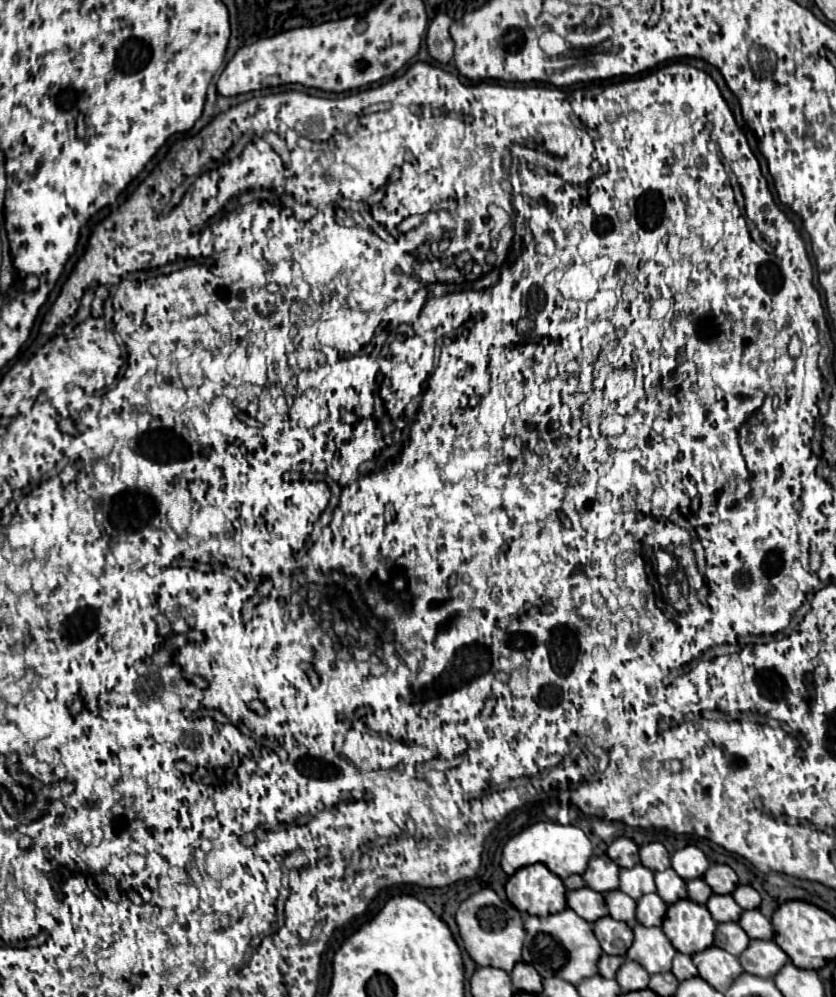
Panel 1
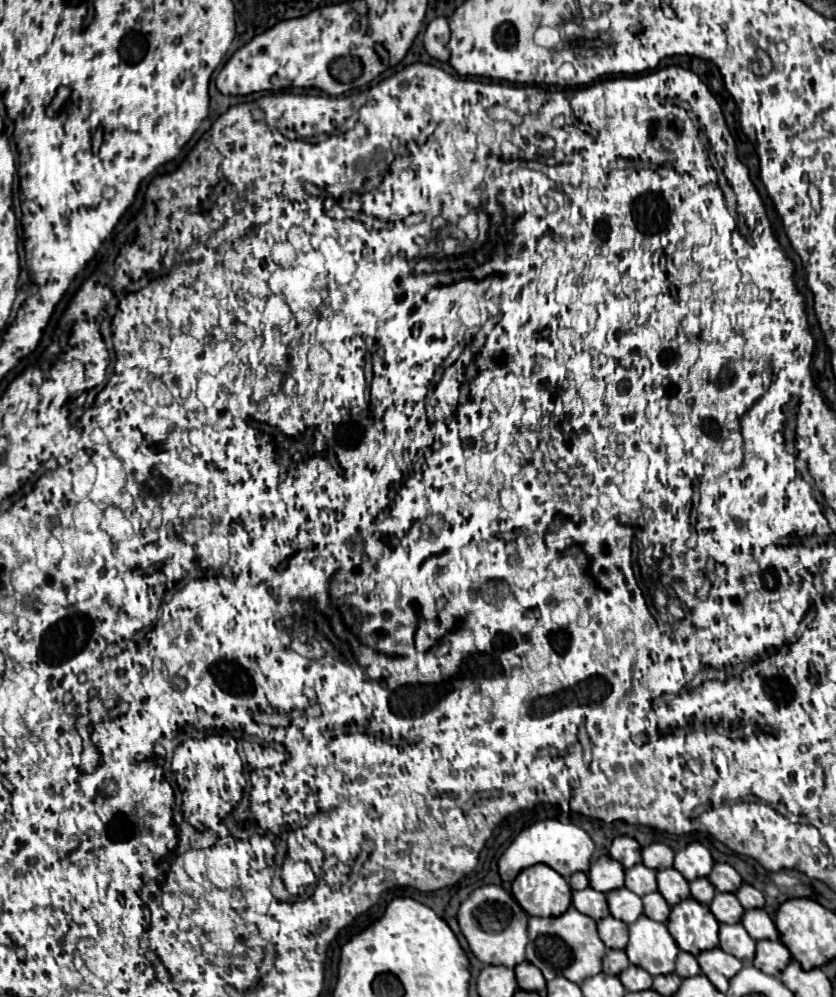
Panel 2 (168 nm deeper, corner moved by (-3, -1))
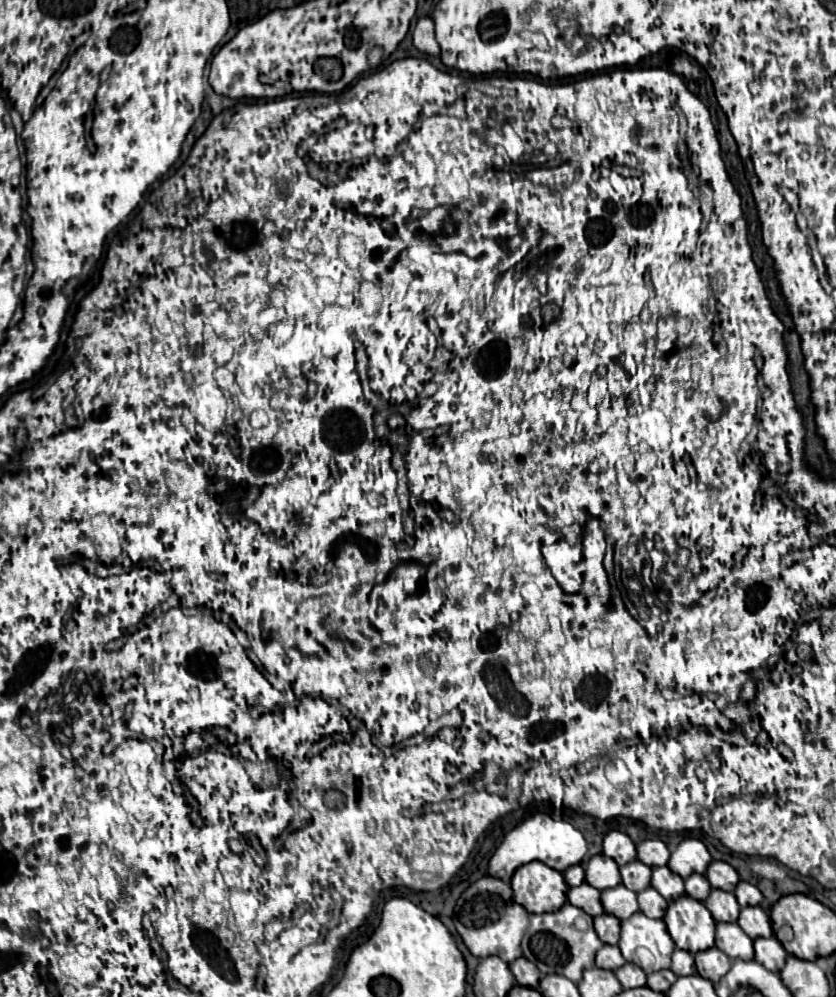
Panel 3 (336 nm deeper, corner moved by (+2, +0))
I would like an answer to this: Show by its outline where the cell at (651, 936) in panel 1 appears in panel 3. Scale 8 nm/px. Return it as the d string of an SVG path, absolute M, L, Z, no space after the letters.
M641 911L621 921L619 949L625 961L639 965L645 973L669 969L675 941L661 919L649 919Z

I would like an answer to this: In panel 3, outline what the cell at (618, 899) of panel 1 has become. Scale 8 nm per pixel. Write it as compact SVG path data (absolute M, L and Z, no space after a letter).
M623 885L601 891L601 903L603 903L607 913L615 915L621 921L639 911L637 895L633 891L629 891L627 887L623 887Z

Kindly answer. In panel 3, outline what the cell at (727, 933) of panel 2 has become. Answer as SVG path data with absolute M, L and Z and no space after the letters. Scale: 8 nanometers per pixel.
M717 923L715 945L729 959L753 959L753 939L743 935L737 923Z

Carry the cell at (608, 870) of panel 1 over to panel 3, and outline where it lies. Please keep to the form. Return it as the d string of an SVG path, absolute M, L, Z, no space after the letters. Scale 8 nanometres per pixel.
M595 855L589 859L585 869L585 881L591 883L595 889L611 889L621 883L619 867L613 859L607 859L605 855Z

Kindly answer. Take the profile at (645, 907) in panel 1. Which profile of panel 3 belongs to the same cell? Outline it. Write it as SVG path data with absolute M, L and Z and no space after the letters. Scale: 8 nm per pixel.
M647 887L645 891L637 893L637 899L639 899L639 911L651 919L661 919L669 905L653 887Z

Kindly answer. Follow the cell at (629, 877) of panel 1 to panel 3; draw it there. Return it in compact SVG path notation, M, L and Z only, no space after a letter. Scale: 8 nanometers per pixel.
M631 861L627 865L623 865L621 869L621 877L623 877L623 885L635 893L643 891L649 887L651 883L651 867L647 867L645 863L641 861Z

